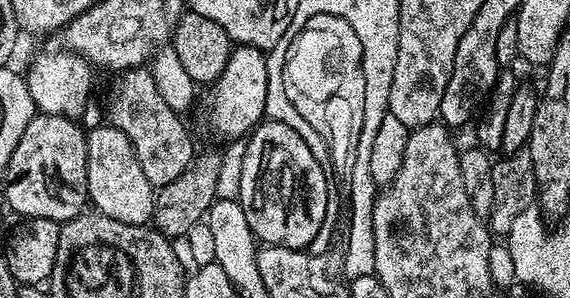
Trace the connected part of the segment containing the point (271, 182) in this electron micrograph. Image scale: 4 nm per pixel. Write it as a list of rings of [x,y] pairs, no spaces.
[[[266,119],[257,125],[248,137],[249,145],[245,148],[245,157],[241,160],[241,196],[239,203],[243,214],[247,214],[247,222],[251,226],[254,237],[262,245],[274,248],[308,249],[320,227],[323,226],[327,214],[328,186],[323,174],[323,166],[311,154],[307,142],[299,138],[291,126],[278,120]]]

